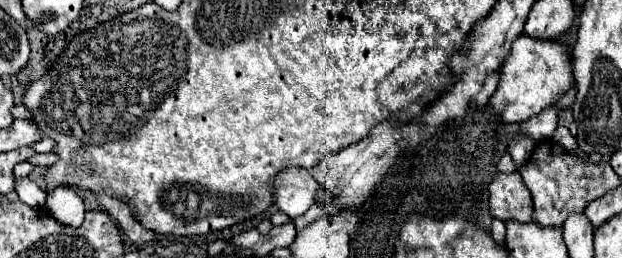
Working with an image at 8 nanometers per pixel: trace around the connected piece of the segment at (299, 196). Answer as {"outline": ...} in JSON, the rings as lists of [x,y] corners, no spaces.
{"outline":[[[285,168],[275,178],[275,204],[281,212],[297,218],[315,204],[317,180],[307,168]]]}

